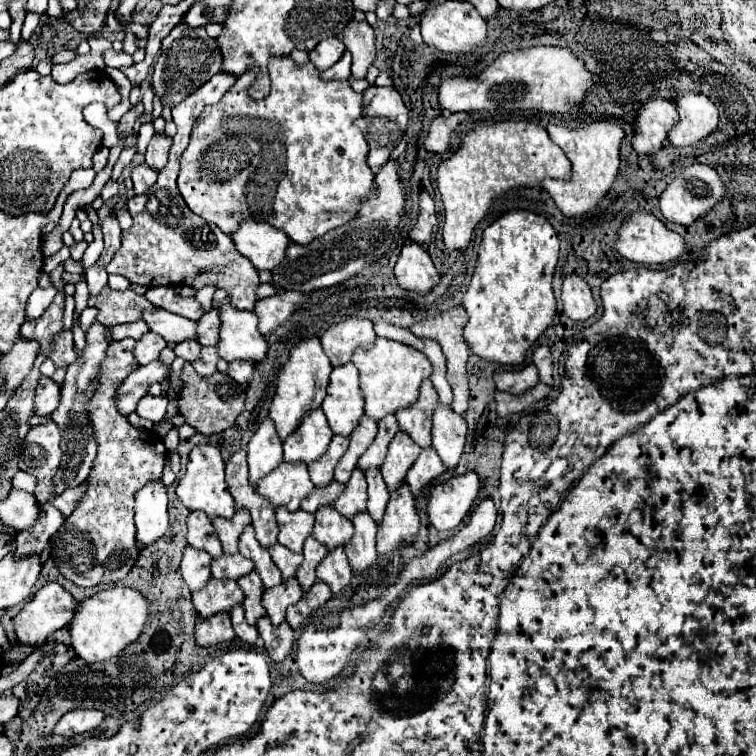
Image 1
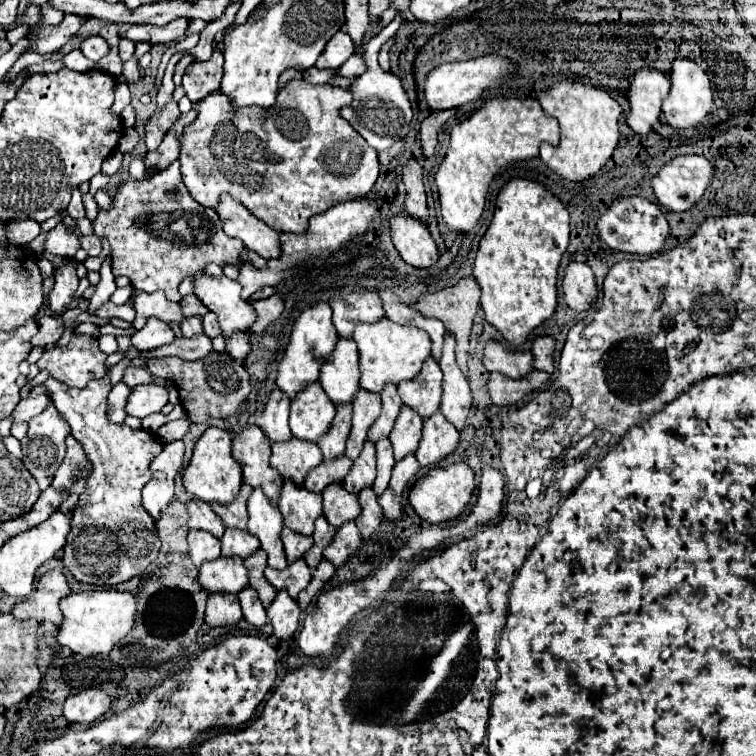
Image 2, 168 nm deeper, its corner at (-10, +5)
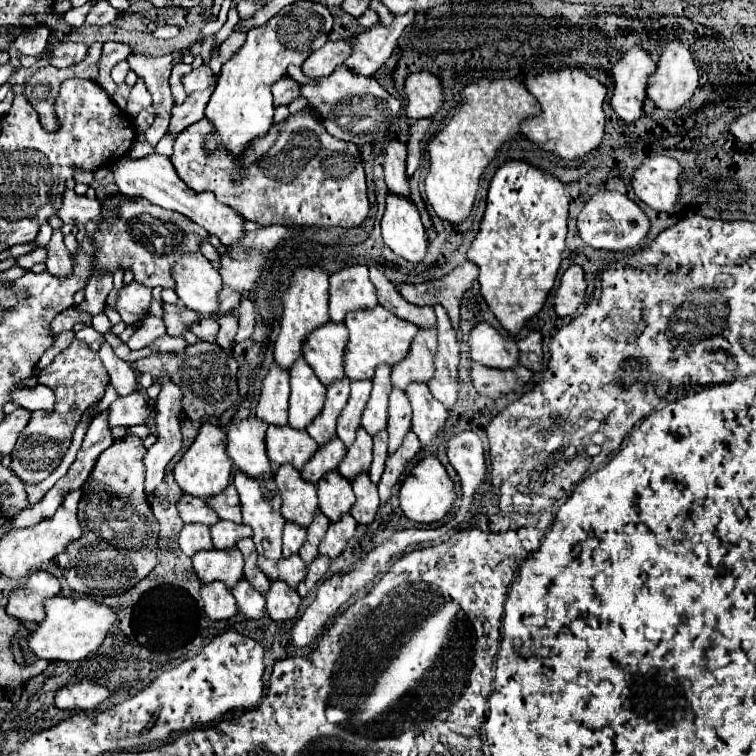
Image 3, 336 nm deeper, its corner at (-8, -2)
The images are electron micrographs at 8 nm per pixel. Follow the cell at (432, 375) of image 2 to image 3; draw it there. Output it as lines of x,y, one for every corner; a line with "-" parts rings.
419,330
407,358
393,366
391,382
399,390
407,390
409,384
429,384
433,378
433,360
437,350
437,330

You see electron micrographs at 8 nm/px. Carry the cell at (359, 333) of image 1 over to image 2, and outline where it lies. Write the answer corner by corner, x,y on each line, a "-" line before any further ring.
355,291
349,295
331,297
333,323
337,333
343,337
351,337
353,325
357,321
375,323
375,319
383,317
383,307
377,291

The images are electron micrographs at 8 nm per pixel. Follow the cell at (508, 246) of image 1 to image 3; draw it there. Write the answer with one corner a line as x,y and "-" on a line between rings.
507,162
503,164
489,186
487,194
487,210
481,222
481,230
475,236
467,258
473,260
479,268
479,284
481,296
485,298
489,310
497,316
501,326
511,334
517,336
523,324
533,318
547,300
549,290
553,288
561,254
565,250
565,236
567,236
567,190
565,186
551,174
545,174
525,162

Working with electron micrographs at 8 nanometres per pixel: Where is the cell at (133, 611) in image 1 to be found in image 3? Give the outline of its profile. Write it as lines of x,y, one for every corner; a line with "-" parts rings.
53,596
45,600
45,622
29,636
29,648
43,660
81,660
101,648
103,640
117,622
117,612
91,598

